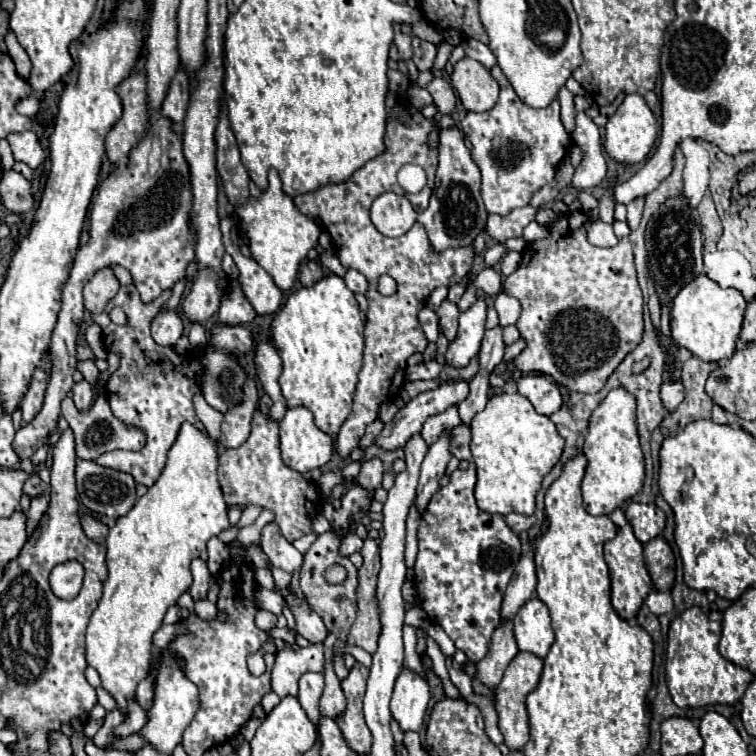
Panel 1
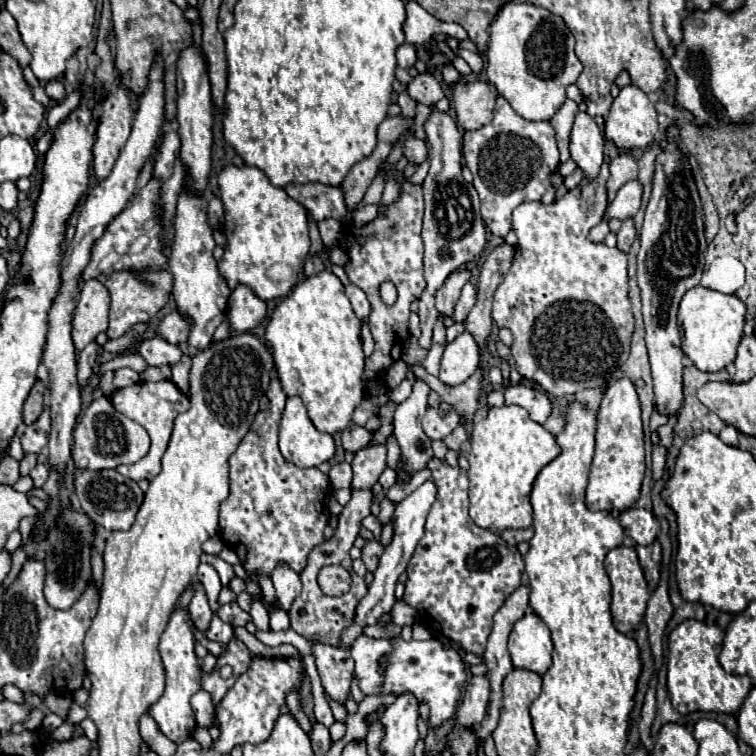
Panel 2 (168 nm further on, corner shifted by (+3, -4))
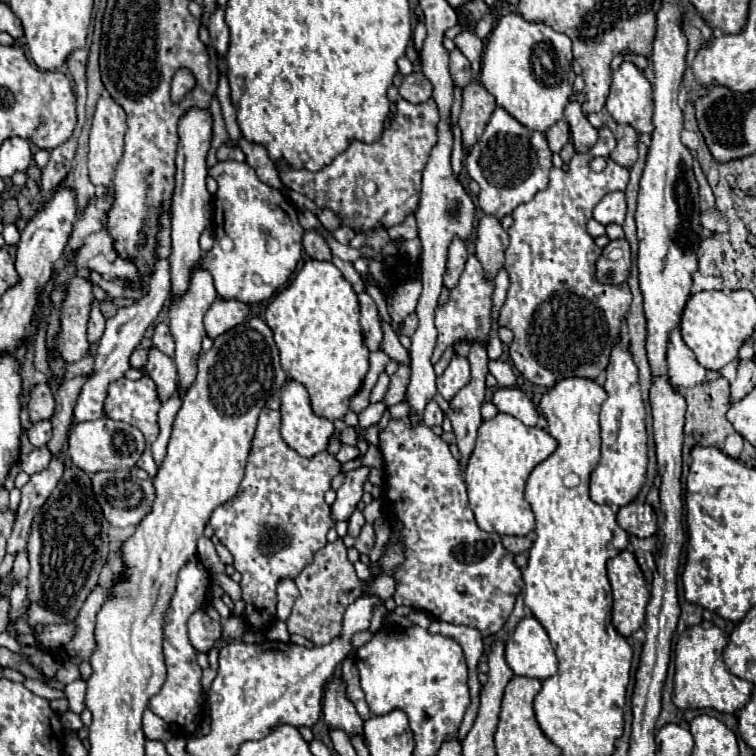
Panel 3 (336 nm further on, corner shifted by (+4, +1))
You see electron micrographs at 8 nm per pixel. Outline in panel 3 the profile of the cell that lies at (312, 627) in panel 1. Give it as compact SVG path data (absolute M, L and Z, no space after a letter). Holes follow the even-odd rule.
M328 681L324 693L324 719L330 729L342 729L348 737L362 735L362 717L344 693L344 681Z

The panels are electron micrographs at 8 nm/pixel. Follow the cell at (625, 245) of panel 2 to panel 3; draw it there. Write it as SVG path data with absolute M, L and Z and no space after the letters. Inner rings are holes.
M626 239L610 241L596 263L596 279L606 285L622 285L630 275L630 247Z

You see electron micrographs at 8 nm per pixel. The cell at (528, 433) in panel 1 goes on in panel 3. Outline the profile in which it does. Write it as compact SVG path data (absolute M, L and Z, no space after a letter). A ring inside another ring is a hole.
M498 413L478 429L476 447L470 455L464 481L470 509L482 531L498 535L528 535L534 531L534 513L524 499L524 485L530 471L554 453L558 441L544 429L526 427L522 421Z

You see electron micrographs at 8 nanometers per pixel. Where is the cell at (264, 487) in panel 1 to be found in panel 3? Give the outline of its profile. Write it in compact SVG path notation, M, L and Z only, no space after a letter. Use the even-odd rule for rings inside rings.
M264 409L260 413L244 481L236 497L220 505L210 517L214 535L230 549L234 569L242 575L244 619L256 635L264 635L276 619L278 581L298 577L312 563L316 551L326 547L326 533L332 527L332 519L324 493L332 477L340 473L338 459L328 451L306 459L290 449L280 435L280 421L278 411Z

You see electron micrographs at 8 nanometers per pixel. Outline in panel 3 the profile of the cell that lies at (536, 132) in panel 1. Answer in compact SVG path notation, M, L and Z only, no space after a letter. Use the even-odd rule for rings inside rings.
M498 107L492 113L482 139L468 151L466 169L480 185L478 203L482 211L502 219L504 215L512 214L520 203L530 201L538 191L546 189L548 171L552 169L552 153L544 133L522 127L514 117Z

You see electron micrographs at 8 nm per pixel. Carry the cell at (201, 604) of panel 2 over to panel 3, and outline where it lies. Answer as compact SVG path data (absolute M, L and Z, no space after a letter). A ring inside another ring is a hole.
M194 613L188 619L188 637L196 651L208 653L220 639L222 625L214 623L206 613Z

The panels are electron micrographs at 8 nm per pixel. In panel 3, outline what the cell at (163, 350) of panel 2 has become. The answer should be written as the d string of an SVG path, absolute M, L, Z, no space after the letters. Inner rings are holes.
M156 347L150 349L146 373L150 379L154 379L158 387L158 399L164 403L176 393L176 367L174 359L160 353Z

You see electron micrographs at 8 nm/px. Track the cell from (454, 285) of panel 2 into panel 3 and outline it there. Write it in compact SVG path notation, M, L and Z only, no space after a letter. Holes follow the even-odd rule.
M454 239L450 243L450 249L448 249L448 265L446 265L446 271L444 271L444 285L448 289L458 285L458 279L460 279L464 265L466 265L466 259L468 259L468 251L466 251L464 241Z

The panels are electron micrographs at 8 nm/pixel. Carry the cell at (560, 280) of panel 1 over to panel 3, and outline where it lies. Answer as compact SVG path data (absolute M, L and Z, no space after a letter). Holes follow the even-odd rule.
M602 125L594 147L586 153L574 153L570 171L552 167L548 187L528 203L520 203L512 213L514 223L508 229L510 245L504 261L510 275L510 289L498 323L514 333L510 357L516 369L540 387L550 389L566 377L596 379L608 365L612 341L620 335L620 319L628 313L632 301L626 283L602 285L596 281L594 263L602 251L586 231L592 209L600 199L606 193L626 189L628 169L610 157L616 143L616 135ZM594 157L608 161L602 173L590 169L588 163Z

